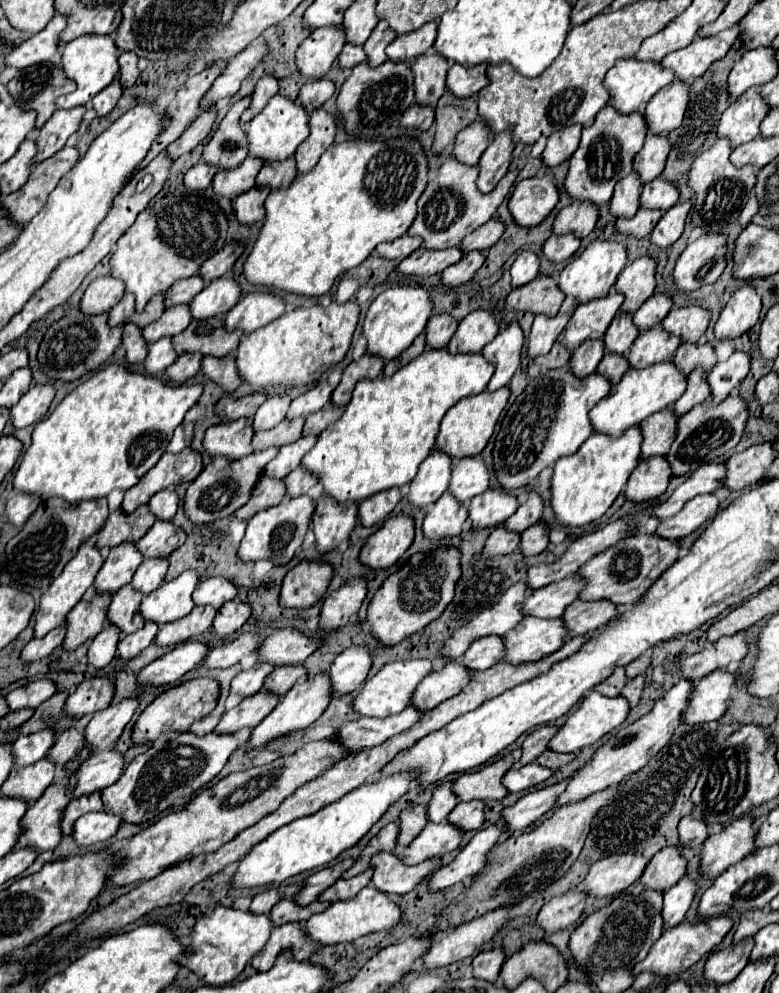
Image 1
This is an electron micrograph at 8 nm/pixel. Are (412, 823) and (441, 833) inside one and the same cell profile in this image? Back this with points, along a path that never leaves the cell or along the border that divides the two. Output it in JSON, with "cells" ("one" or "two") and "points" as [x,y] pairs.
{"cells":"two","points":[[399,848],[410,847],[411,842],[419,836],[423,828],[430,821]]}

